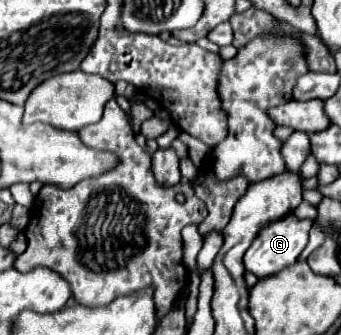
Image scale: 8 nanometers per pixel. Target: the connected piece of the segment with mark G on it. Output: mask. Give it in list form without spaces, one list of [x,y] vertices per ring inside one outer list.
[[[288,214],[282,220],[276,220],[276,222],[270,222],[268,226],[264,226],[258,232],[258,236],[254,238],[252,246],[244,254],[244,266],[246,266],[246,270],[254,272],[258,278],[266,278],[270,274],[280,272],[282,268],[294,264],[298,260],[300,252],[308,244],[308,234],[310,234],[312,222],[314,220],[308,220],[308,218],[302,220],[302,218],[296,218],[294,214]]]

